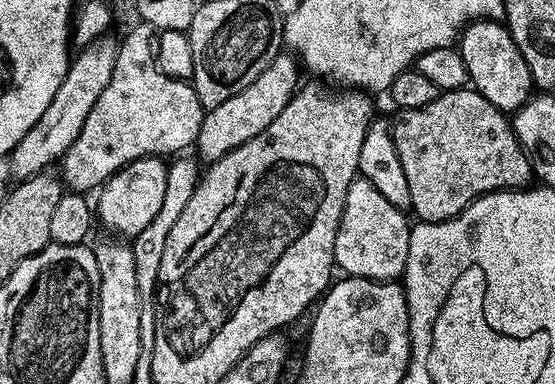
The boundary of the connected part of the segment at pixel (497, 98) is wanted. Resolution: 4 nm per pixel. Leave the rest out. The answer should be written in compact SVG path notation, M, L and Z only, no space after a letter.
M473 20L463 29L457 41L461 58L465 58L465 70L470 87L480 92L493 106L505 114L514 114L531 99L533 85L529 66L517 50L517 42L509 34L506 23L497 20Z

